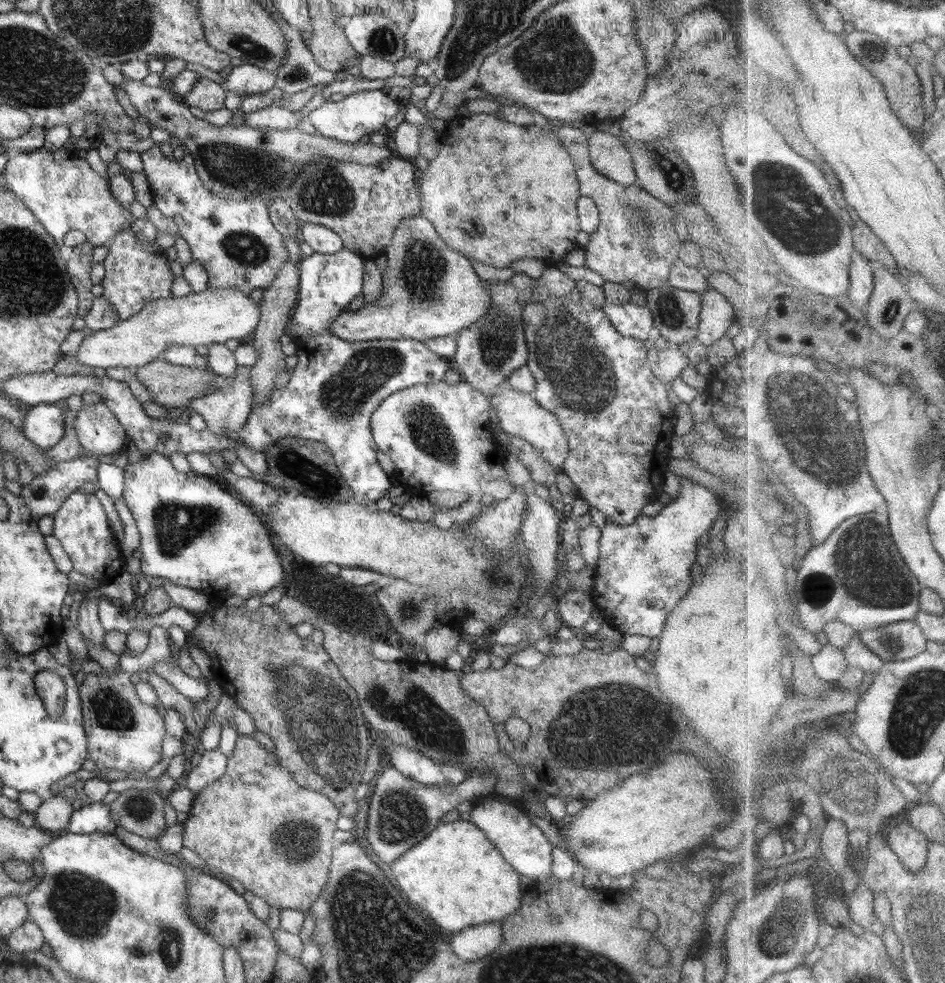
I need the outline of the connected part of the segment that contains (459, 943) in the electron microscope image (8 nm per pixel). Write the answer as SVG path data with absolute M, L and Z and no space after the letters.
M492 921L452 934L450 946L463 962L477 962L494 952L502 942L502 923Z

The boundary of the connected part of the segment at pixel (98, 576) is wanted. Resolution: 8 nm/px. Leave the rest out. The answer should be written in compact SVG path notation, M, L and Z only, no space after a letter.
M74 492L61 505L60 511L53 516L53 535L61 543L63 550L73 563L73 570L86 578L98 580L101 585L120 574L126 566L125 556L112 536L106 512L96 494Z

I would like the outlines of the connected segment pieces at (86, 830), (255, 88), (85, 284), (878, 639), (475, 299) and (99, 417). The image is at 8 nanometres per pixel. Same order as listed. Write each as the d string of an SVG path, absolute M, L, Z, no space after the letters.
M100 802L75 810L66 830L74 834L113 833L116 827L117 824L110 814L110 806Z
M252 64L230 67L223 73L224 88L238 96L248 94L264 94L276 87L275 72L268 72Z
M86 242L73 247L73 253L65 261L65 265L70 275L71 284L78 295L78 317L84 318L93 306L95 296L90 293L94 284L90 279L90 269L92 268L92 253L95 246Z
M915 620L894 622L865 631L860 636L886 662L908 660L928 650L929 638Z
M416 214L404 218L394 230L392 242L385 249L388 266L382 273L383 293L372 303L365 303L358 310L342 311L330 323L330 332L346 341L370 341L380 339L416 339L424 341L431 338L455 337L476 324L490 308L489 283L481 280L470 259L452 250L438 234L434 224L427 218Z
M102 400L99 403L83 403L74 415L74 430L87 454L114 455L128 441L124 425Z

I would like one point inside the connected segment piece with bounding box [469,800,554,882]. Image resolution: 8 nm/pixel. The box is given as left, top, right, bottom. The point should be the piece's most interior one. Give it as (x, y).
(524, 846)

